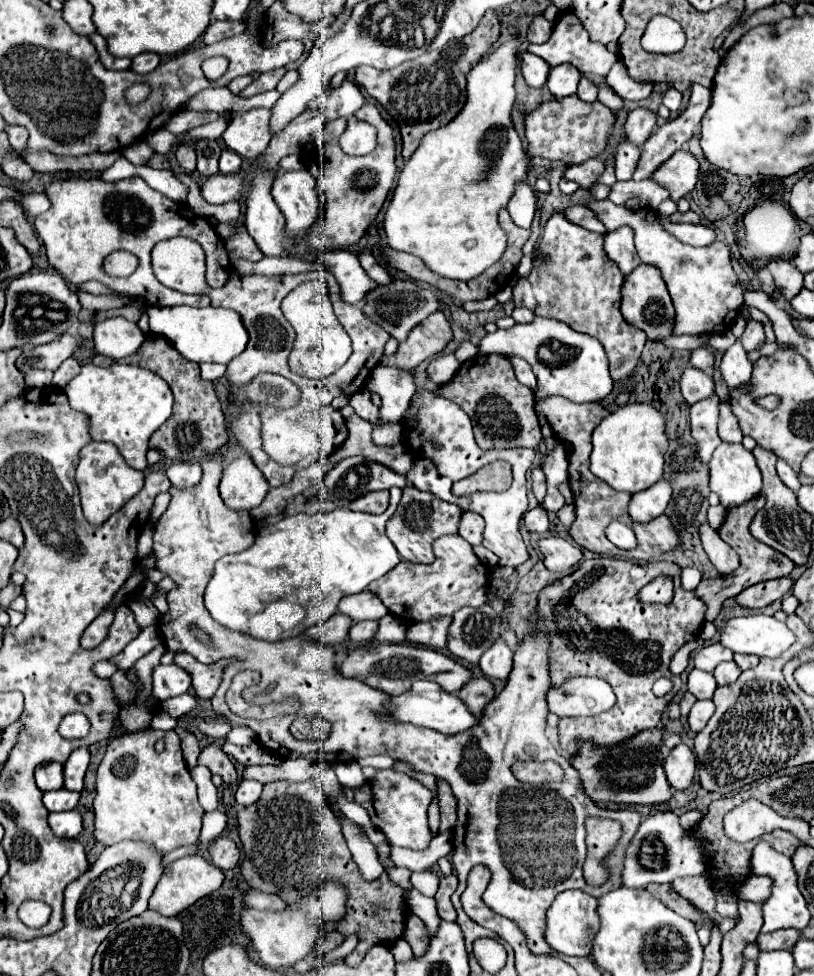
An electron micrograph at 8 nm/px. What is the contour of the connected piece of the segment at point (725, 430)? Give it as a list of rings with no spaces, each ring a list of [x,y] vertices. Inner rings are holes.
[[[728,400],[720,404],[720,422],[718,422],[718,436],[724,442],[742,442],[742,432],[738,426],[736,416],[730,412],[730,404]]]

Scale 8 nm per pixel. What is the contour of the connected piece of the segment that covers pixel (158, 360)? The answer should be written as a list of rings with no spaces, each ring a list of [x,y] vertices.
[[[148,332],[140,352],[134,352],[132,356],[126,356],[124,360],[118,360],[118,362],[148,368],[148,370],[156,372],[162,380],[166,380],[168,386],[172,388],[174,412],[150,436],[150,442],[148,442],[150,448],[158,450],[164,458],[188,462],[188,460],[210,458],[228,442],[226,418],[222,414],[222,406],[218,402],[212,382],[202,380],[198,364],[184,360],[184,356],[180,356],[180,352],[176,352],[176,348],[172,348],[172,344],[168,344],[168,340],[164,340],[162,336],[152,336],[152,332]]]

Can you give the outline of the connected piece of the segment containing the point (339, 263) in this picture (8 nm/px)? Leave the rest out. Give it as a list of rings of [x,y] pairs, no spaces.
[[[332,250],[330,254],[326,254],[326,262],[330,264],[330,272],[336,276],[342,288],[344,302],[360,302],[372,288],[380,286],[372,278],[368,278],[356,254],[350,254],[346,250]]]

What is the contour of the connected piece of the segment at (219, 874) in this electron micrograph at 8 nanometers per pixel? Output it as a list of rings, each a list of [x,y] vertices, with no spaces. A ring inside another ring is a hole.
[[[198,854],[184,856],[184,858],[174,860],[172,864],[166,866],[154,894],[148,900],[148,908],[154,912],[160,912],[162,916],[176,916],[178,912],[182,912],[184,908],[188,908],[196,900],[218,890],[222,886],[222,882],[224,882],[224,872],[220,868],[216,868],[214,864],[210,864],[208,860],[204,860]]]

